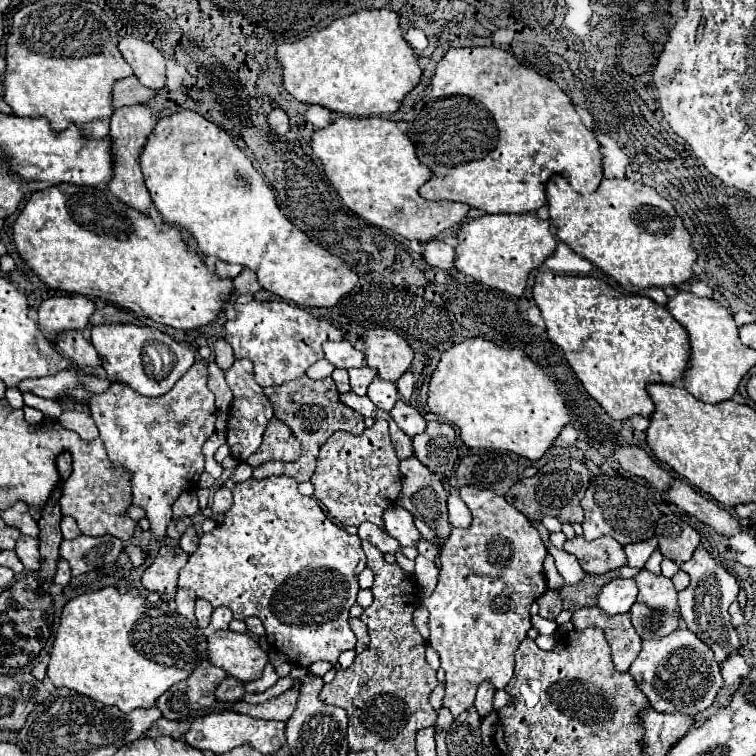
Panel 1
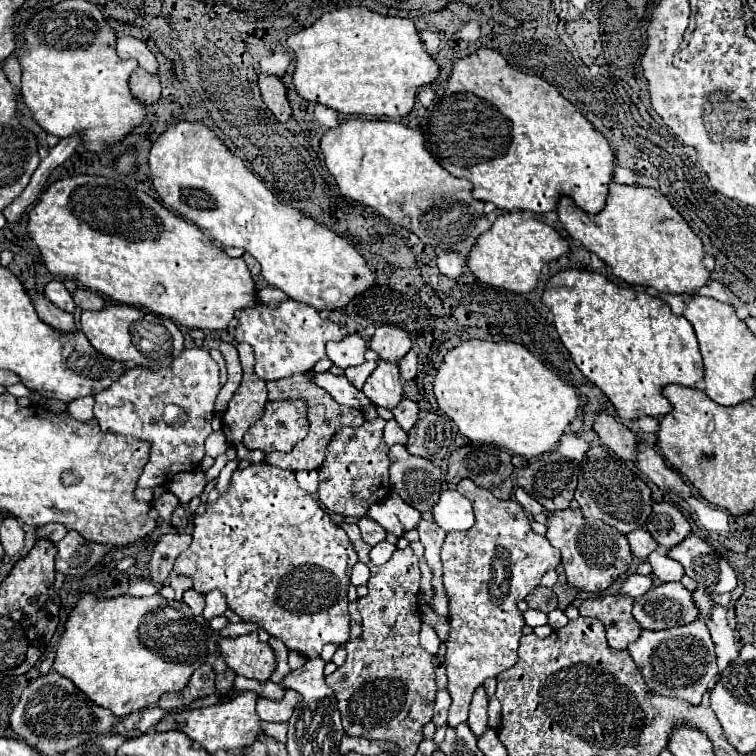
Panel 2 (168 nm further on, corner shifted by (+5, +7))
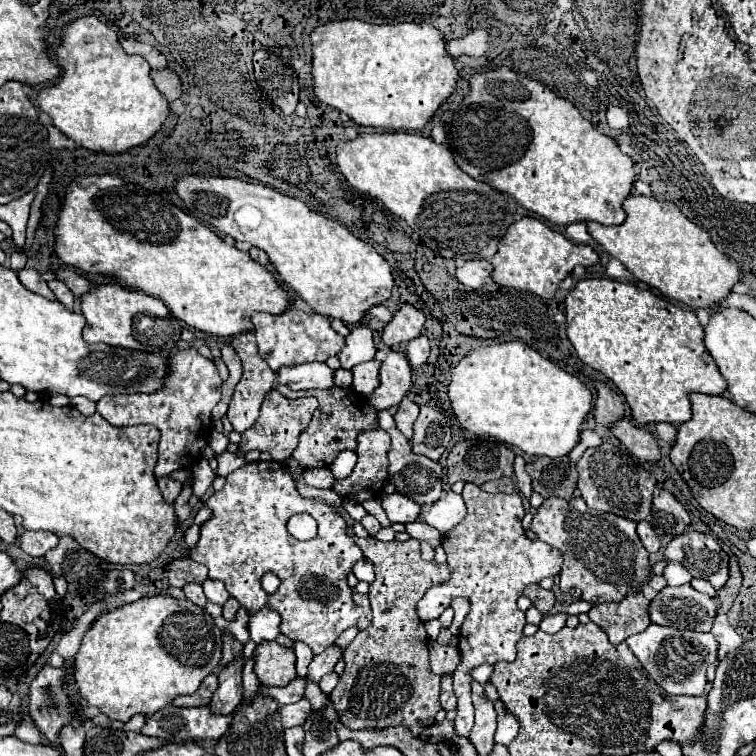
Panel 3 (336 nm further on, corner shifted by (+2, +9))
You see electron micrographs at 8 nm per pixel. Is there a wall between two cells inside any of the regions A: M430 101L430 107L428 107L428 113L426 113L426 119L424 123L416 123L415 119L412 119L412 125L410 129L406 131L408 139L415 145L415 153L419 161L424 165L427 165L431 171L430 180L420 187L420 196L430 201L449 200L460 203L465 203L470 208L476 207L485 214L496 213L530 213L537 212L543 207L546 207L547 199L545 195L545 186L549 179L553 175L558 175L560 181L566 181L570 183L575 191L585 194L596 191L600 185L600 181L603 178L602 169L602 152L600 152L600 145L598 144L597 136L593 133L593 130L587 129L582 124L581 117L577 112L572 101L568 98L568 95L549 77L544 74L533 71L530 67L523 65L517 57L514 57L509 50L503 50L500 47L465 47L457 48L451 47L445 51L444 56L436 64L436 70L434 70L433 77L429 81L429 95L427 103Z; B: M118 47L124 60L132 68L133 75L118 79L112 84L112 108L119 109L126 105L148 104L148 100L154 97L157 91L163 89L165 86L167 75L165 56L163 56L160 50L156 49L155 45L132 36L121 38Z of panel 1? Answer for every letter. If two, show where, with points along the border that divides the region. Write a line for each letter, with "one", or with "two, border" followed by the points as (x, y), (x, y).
A: one
B: two, border (133, 75), (141, 84), (156, 91)

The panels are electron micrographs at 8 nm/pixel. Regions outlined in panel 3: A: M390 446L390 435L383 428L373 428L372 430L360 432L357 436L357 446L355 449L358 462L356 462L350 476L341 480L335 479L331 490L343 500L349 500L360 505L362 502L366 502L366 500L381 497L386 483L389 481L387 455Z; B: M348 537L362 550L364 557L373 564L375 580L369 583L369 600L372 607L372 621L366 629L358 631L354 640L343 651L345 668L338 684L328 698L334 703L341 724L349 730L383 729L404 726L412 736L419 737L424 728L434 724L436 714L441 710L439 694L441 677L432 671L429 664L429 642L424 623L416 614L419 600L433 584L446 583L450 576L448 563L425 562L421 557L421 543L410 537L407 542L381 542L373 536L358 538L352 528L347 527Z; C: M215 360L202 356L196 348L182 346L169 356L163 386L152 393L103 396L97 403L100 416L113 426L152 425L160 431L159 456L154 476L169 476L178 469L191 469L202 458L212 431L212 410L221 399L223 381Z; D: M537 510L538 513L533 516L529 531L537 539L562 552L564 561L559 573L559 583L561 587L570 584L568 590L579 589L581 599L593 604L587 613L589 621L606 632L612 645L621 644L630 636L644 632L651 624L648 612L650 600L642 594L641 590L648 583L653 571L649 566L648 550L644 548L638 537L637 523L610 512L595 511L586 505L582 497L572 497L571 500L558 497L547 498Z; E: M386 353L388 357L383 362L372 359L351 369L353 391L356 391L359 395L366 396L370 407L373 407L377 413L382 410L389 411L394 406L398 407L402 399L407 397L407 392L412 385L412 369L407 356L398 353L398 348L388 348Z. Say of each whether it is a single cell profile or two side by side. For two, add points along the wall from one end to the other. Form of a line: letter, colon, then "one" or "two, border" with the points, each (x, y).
A: one
B: one
C: one
D: two, border (640, 591), (633, 591), (620, 600), (593, 605)
E: two, border (381, 362), (378, 369), (377, 385), (366, 396)

